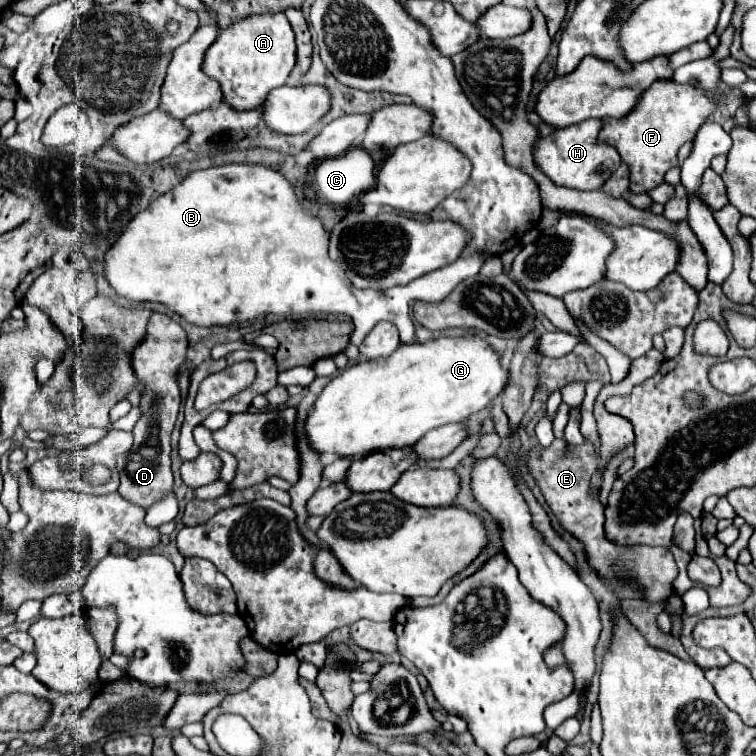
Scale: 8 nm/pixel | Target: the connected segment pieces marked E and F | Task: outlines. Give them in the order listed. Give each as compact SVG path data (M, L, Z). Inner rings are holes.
M598 397L593 410L598 422L600 446L592 444L588 438L576 446L568 442L558 442L558 440L554 440L548 448L536 446L528 452L528 458L526 458L528 474L534 478L534 482L542 490L546 504L550 506L554 516L560 520L560 524L576 540L584 544L586 560L598 576L602 576L616 590L622 590L624 586L636 586L644 594L644 600L660 602L672 594L672 580L678 574L676 562L670 556L670 552L662 548L650 548L650 546L620 550L618 546L608 542L604 536L604 504L600 502L600 492L592 490L592 476L596 472L604 472L612 456L616 456L628 446L634 446L634 430L628 418L610 414L604 408L603 401L602 397ZM574 450L578 452L580 458L574 458Z
M656 80L648 90L642 92L638 104L620 120L602 120L598 142L614 146L620 158L630 166L630 192L650 192L664 182L664 174L678 164L676 154L682 144L692 142L704 120L714 112L714 102L704 90L678 84L674 80Z

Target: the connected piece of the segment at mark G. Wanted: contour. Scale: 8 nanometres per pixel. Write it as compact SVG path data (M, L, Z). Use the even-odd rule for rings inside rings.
M478 336L438 338L426 344L400 344L390 358L380 358L376 362L362 360L354 366L348 366L326 384L306 416L306 442L318 454L330 452L352 460L386 448L406 448L416 442L416 438L422 438L428 430L462 422L470 414L486 408L488 402L504 390L506 382L508 372L502 370L500 356Z

